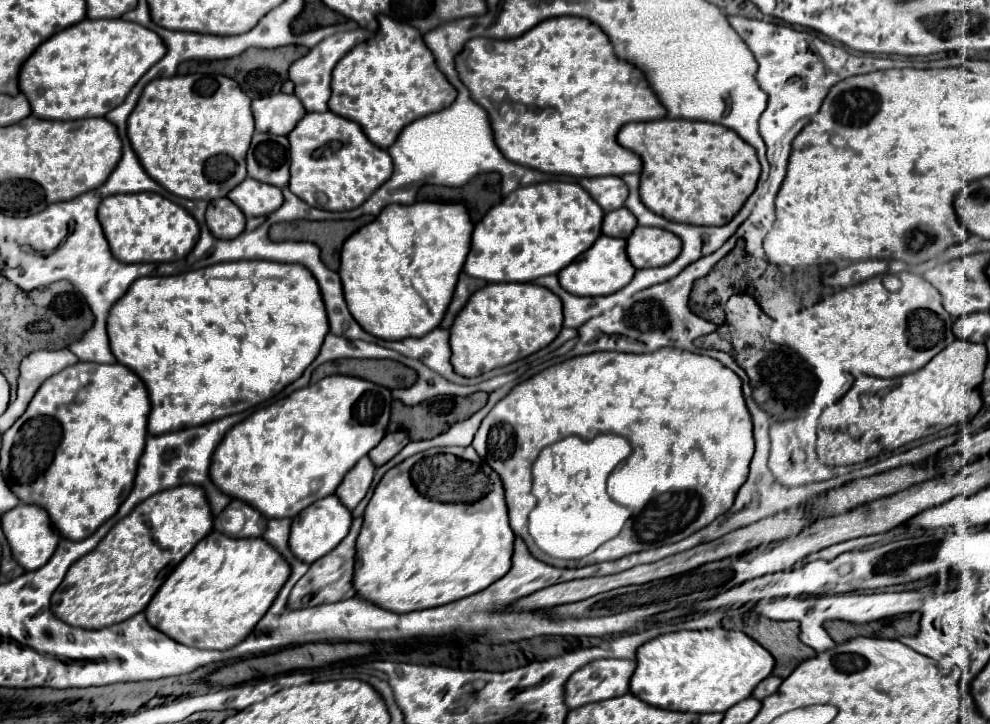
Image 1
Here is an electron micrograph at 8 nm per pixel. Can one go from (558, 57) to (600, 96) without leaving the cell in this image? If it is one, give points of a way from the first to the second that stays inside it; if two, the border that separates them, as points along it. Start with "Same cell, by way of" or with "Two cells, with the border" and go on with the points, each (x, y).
Same cell, by way of (586, 67), (591, 83)

